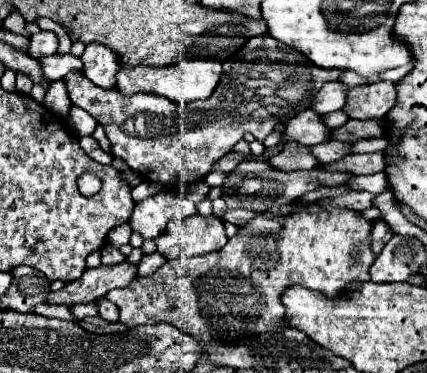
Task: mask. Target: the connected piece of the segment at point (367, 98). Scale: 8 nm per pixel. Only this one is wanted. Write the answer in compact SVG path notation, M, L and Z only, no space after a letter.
M376 82L366 86L354 86L346 100L346 114L350 118L368 120L368 118L384 118L396 104L396 84L392 82Z

